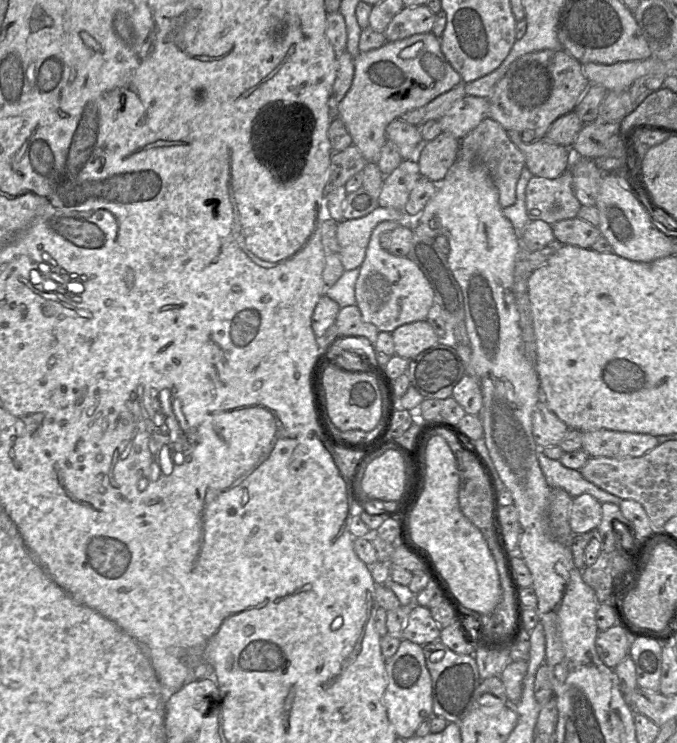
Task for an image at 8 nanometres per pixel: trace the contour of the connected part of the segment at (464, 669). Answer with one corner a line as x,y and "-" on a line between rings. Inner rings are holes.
440,640
423,645
423,653
432,680
433,714
444,718
448,723
460,724
470,710
475,708
475,694
482,683
474,655
457,654

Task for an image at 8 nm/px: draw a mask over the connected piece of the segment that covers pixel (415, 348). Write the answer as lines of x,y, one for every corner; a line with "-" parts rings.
416,321
399,326
391,333
395,353
412,360
439,342
439,337
426,321

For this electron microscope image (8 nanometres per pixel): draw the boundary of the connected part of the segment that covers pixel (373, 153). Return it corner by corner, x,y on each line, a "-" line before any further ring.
432,32
386,42
382,47
359,53
354,58
352,85
338,106
337,117
344,122
353,144
359,149
366,163
377,164
381,149
387,141
386,128
393,120
409,110
425,107
460,83
464,83
460,74
447,61
441,50
440,38

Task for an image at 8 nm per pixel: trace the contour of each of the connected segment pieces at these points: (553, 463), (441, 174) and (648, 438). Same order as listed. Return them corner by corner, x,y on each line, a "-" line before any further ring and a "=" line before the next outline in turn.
540,448
537,457
542,472
552,488
562,488
573,498
582,494
590,494
601,503
607,501
620,505
623,501
586,480
579,470
565,467
559,460
546,457
=
446,132
424,142
415,156
420,175
435,184
440,183
459,157
459,149
460,140
=
609,429
583,432
582,449
590,457
640,457
659,444
657,436

